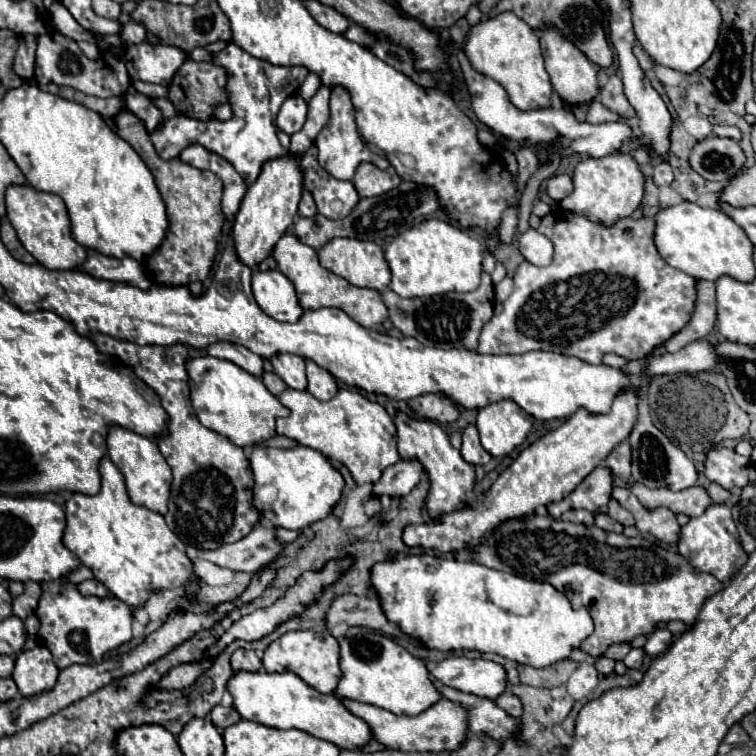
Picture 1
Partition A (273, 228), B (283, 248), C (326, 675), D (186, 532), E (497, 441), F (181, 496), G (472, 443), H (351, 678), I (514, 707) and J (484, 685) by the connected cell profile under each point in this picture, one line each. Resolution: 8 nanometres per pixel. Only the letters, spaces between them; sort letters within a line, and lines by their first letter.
A
B
C
D F
E
G
H
I
J

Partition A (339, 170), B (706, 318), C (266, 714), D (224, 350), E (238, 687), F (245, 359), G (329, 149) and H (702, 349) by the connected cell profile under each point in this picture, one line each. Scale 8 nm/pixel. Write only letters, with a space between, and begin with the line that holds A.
A G
B
C E
D F
H

